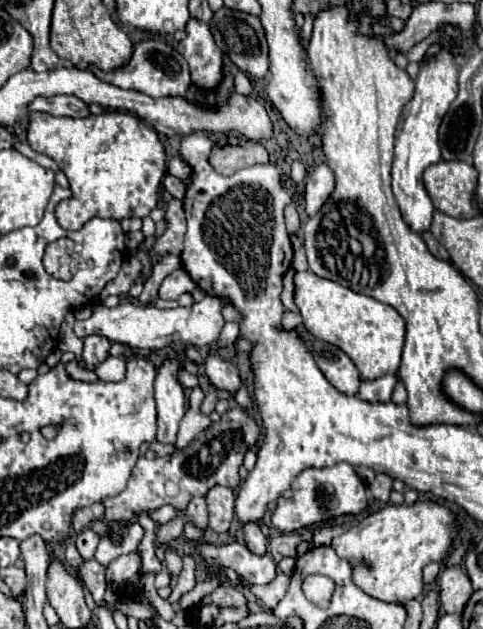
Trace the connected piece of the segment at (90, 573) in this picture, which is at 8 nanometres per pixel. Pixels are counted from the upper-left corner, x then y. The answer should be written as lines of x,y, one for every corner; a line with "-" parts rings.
88,560
88,562
82,562
78,566
78,576
84,580
86,588
90,590
90,594
96,602
102,602
102,596
106,590
104,572
106,572
106,568
100,566
96,560

